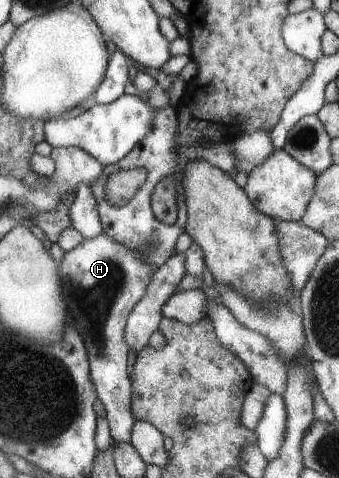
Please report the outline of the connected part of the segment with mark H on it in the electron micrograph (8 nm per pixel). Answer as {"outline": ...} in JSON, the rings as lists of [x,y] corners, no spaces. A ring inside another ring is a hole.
{"outline":[[[103,232],[93,239],[83,238],[77,247],[64,252],[57,263],[67,320],[85,345],[96,397],[105,411],[111,439],[117,443],[129,443],[134,421],[130,409],[131,383],[127,379],[129,351],[123,339],[123,327],[129,311],[145,293],[145,287],[149,285],[155,270],[143,258],[137,257],[135,251],[115,243]]]}

